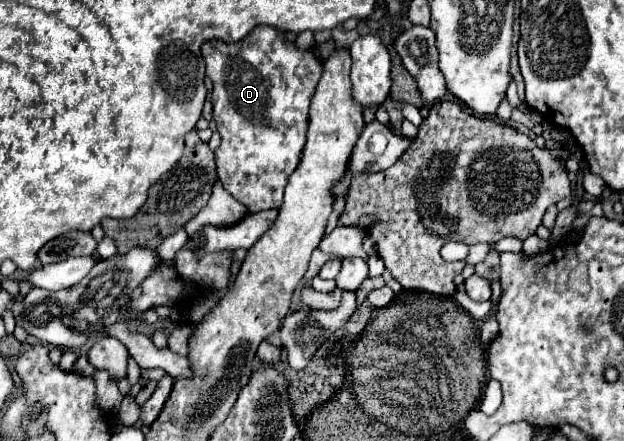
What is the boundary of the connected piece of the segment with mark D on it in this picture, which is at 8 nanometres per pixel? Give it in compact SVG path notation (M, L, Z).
M261 25L237 43L205 41L201 55L207 65L207 77L213 81L213 121L221 133L221 145L215 151L215 163L223 187L251 213L279 209L283 201L283 189L299 165L305 147L309 103L323 71L317 53L313 51L311 57L311 51L303 51L295 47L295 43L287 41L285 31Z

